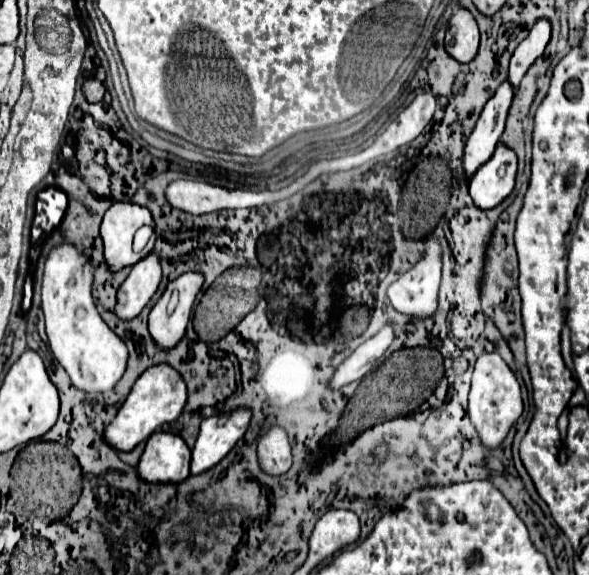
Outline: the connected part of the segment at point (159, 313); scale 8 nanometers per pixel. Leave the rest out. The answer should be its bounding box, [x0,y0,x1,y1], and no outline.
[149,271,203,351]

